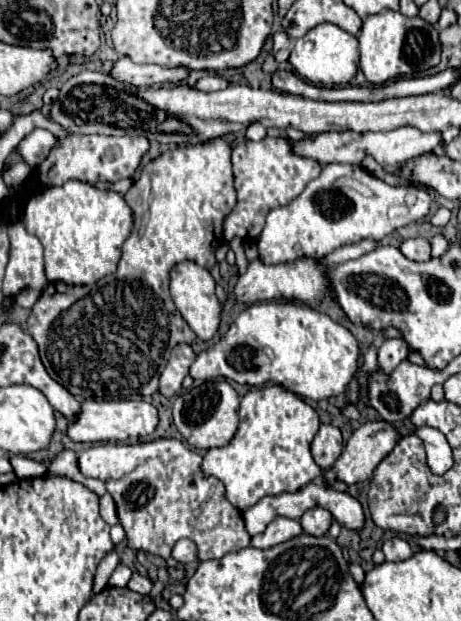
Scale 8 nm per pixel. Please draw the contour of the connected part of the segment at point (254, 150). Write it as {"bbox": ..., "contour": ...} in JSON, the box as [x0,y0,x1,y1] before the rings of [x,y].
{"bbox":[224,136,322,240],"contour":[[[266,136],[264,140],[258,142],[246,140],[242,144],[236,144],[232,150],[232,166],[238,202],[224,220],[226,240],[232,240],[234,236],[240,236],[242,240],[258,240],[268,212],[294,200],[310,180],[320,176],[322,170],[322,166],[316,160],[298,156],[292,150],[292,144],[282,136],[280,138]]]}

